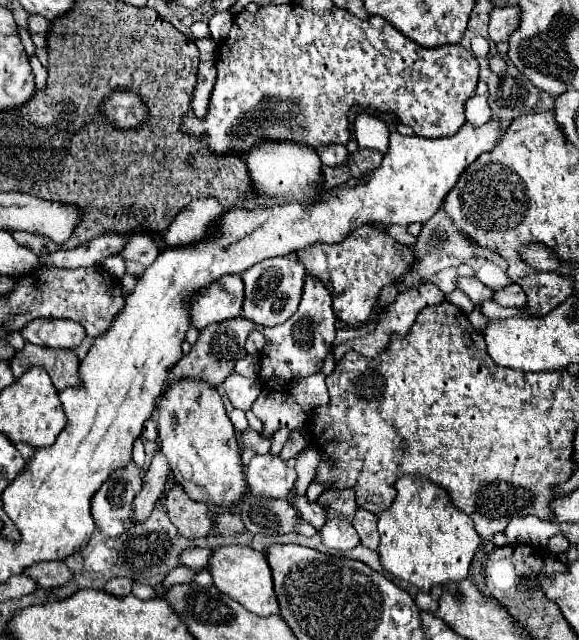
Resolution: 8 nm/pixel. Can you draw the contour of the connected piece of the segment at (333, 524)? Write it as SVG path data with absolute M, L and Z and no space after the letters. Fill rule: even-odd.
M331 518L323 524L323 528L319 530L321 534L321 542L327 548L335 548L335 550L351 550L359 544L357 532L351 526L351 522L347 518Z

